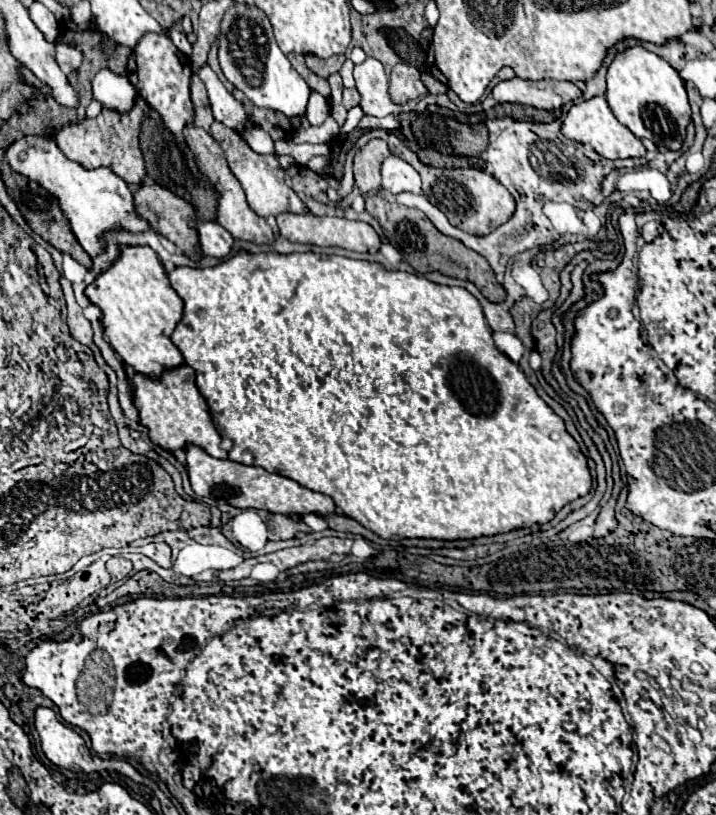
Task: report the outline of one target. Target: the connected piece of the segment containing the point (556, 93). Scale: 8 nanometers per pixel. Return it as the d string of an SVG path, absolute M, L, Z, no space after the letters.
M513 77L507 81L499 81L493 91L493 99L497 103L521 103L533 105L537 109L559 109L565 103L581 97L581 91L569 81L555 81L555 79L541 79L529 81L521 77Z

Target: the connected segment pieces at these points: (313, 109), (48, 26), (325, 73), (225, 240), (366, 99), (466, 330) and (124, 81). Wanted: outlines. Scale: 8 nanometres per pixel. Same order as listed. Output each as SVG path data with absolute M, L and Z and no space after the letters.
M313 91L311 97L309 97L309 105L307 105L305 117L309 119L311 125L321 125L329 117L329 101L323 95Z
M33 1L31 7L29 7L29 15L31 15L31 21L39 27L39 31L45 35L47 41L55 41L57 37L57 31L59 31L59 23L55 19L55 15L39 1Z
M307 55L305 59L307 59L307 67L309 67L315 75L319 75L319 77L323 77L323 79L327 79L327 77L333 75L333 73L339 73L341 65L345 63L345 55L333 55L333 57L329 57L329 59L321 59L321 57L315 57L315 55Z
M203 221L197 225L199 233L199 245L205 255L211 257L227 257L233 247L233 237L229 231L225 231L217 221Z
M367 57L361 65L355 65L355 87L361 95L361 109L365 115L387 117L391 113L399 113L401 105L391 101L389 95L389 77L381 65L381 61Z
M239 249L235 255L213 267L175 267L167 273L167 279L185 303L183 317L175 327L171 341L179 347L185 363L195 369L195 383L209 405L215 429L221 437L233 441L229 459L263 467L269 473L279 473L307 489L329 495L339 513L355 519L375 535L395 541L405 537L453 541L495 535L551 521L565 503L589 493L591 475L585 455L565 431L563 419L545 405L523 371L495 347L481 305L467 289L439 285L415 273L387 271L375 261L319 255L311 251L281 255L277 251L249 253Z
M101 69L93 79L93 97L107 109L129 111L137 95L137 89L125 75L117 75L109 69Z

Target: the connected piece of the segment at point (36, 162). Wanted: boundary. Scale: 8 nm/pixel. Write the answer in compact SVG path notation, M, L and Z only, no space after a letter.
M29 133L13 141L5 149L5 161L11 165L13 171L37 181L43 189L47 189L59 201L59 207L63 215L67 217L67 221L71 223L71 229L77 241L91 257L101 253L101 243L97 237L103 231L109 231L113 227L123 227L133 233L139 233L149 227L147 221L143 221L135 213L131 189L121 177L117 177L109 167L85 169L83 165L67 159L49 135Z

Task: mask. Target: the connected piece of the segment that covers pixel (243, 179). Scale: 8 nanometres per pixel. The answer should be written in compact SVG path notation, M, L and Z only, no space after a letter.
M215 121L211 125L211 135L215 141L219 141L219 145L227 157L229 169L233 171L233 175L241 183L241 187L247 195L247 203L257 215L269 217L269 215L279 215L283 211L289 211L289 213L305 213L307 211L305 205L301 203L301 199L297 197L297 193L285 185L283 169L281 169L279 161L275 159L275 155L259 155L259 153L251 151L249 145L241 139L241 135L237 131L225 127L219 121Z

